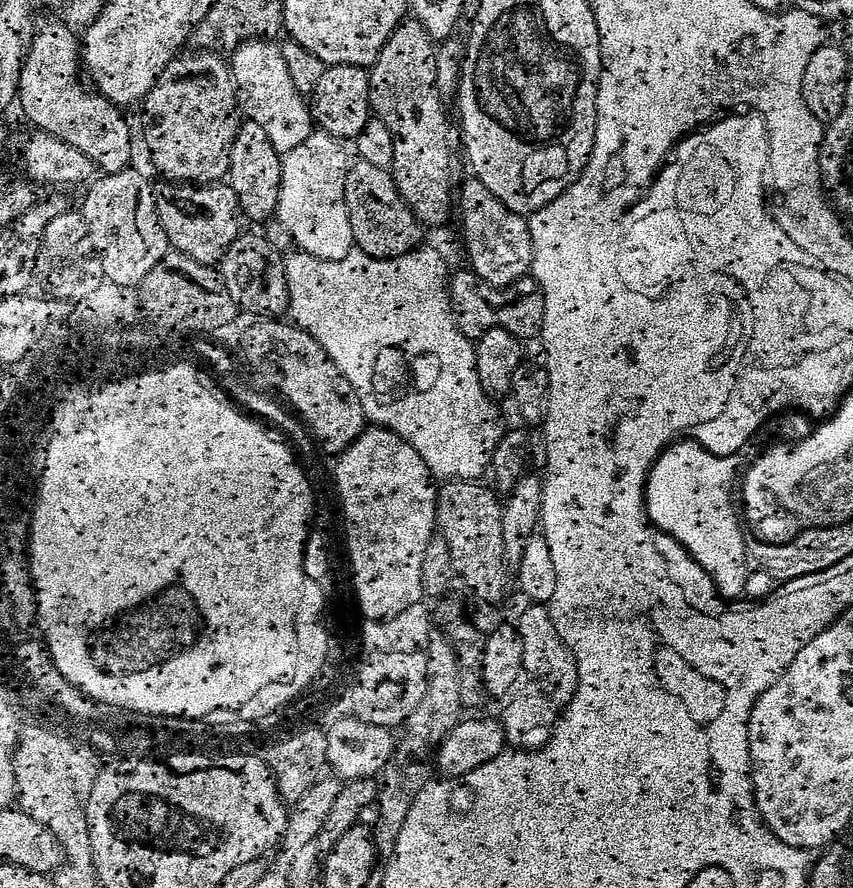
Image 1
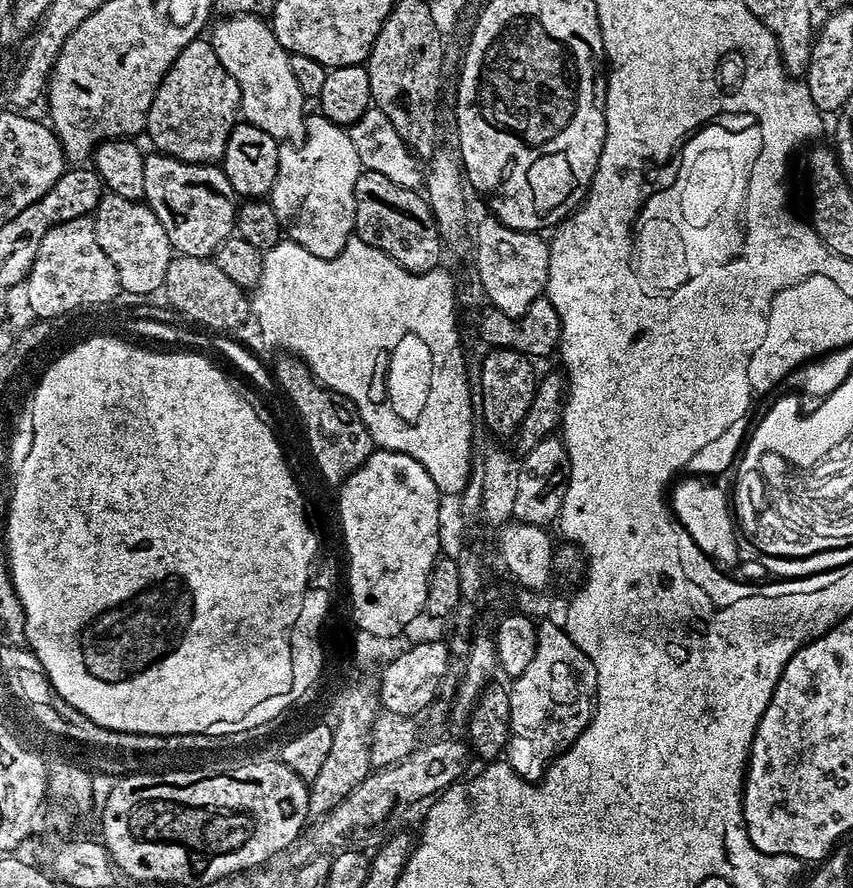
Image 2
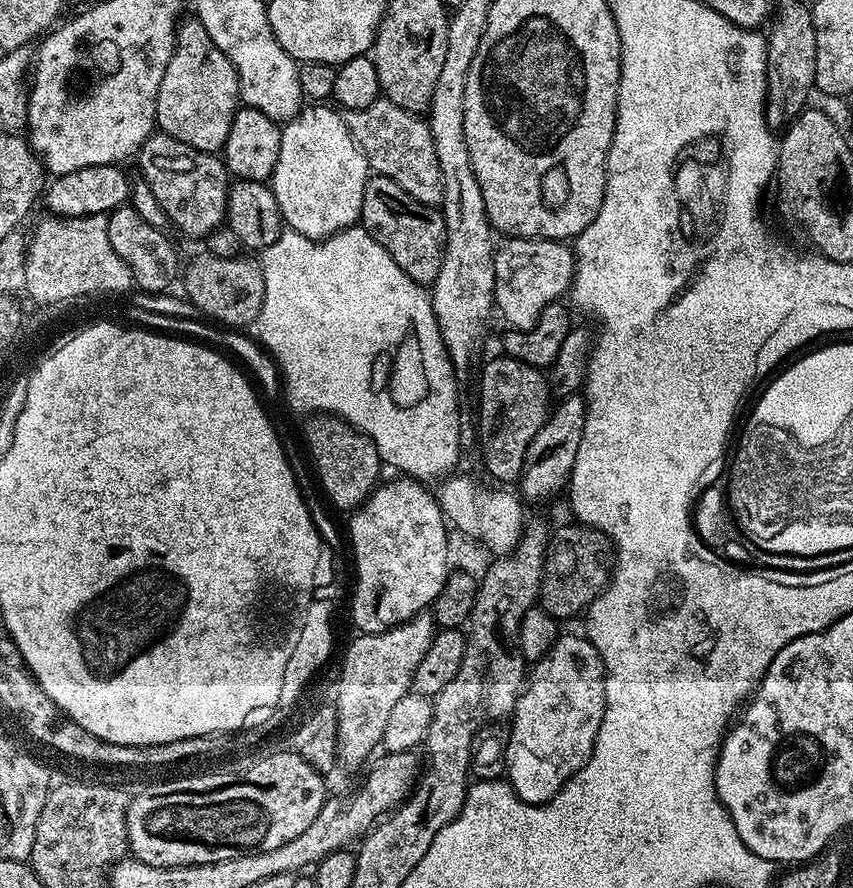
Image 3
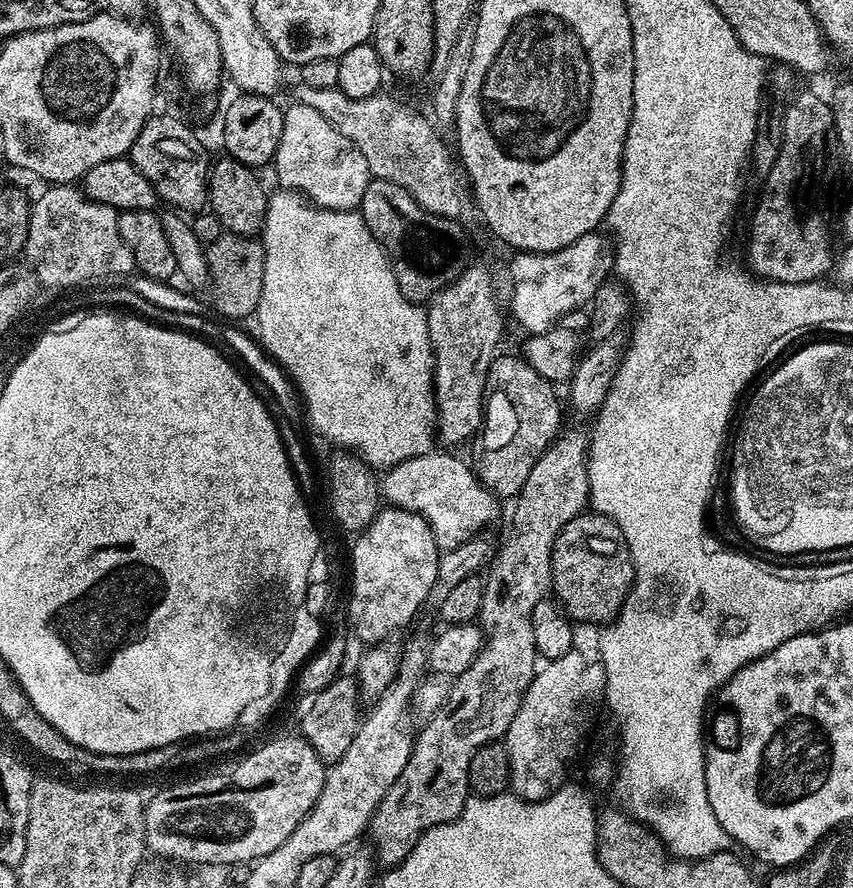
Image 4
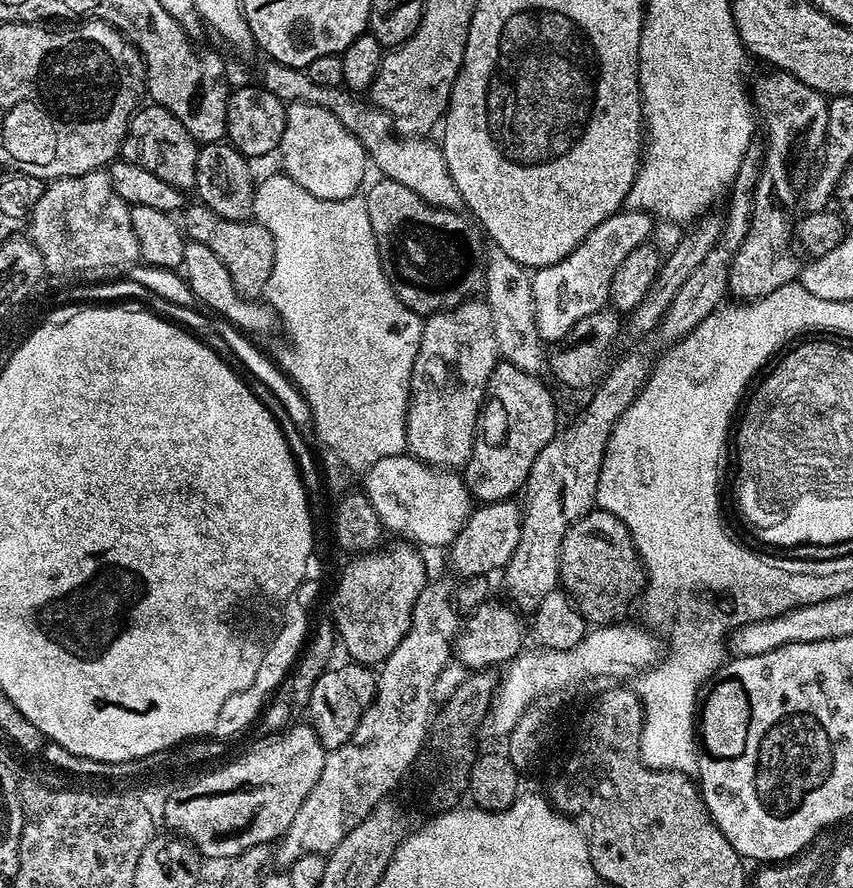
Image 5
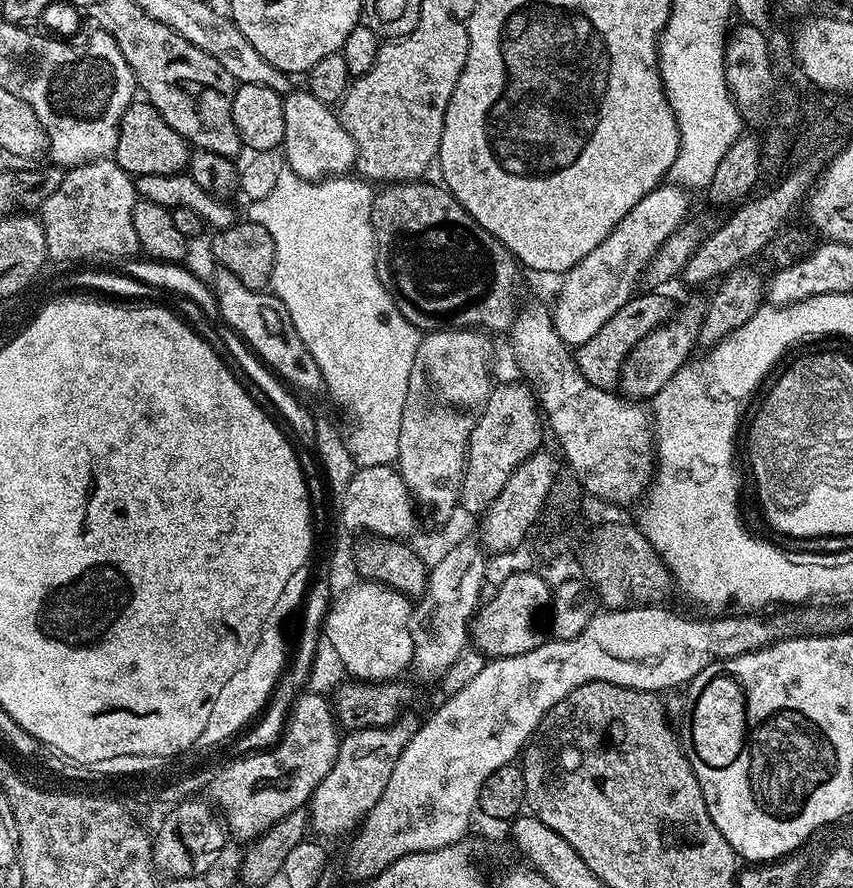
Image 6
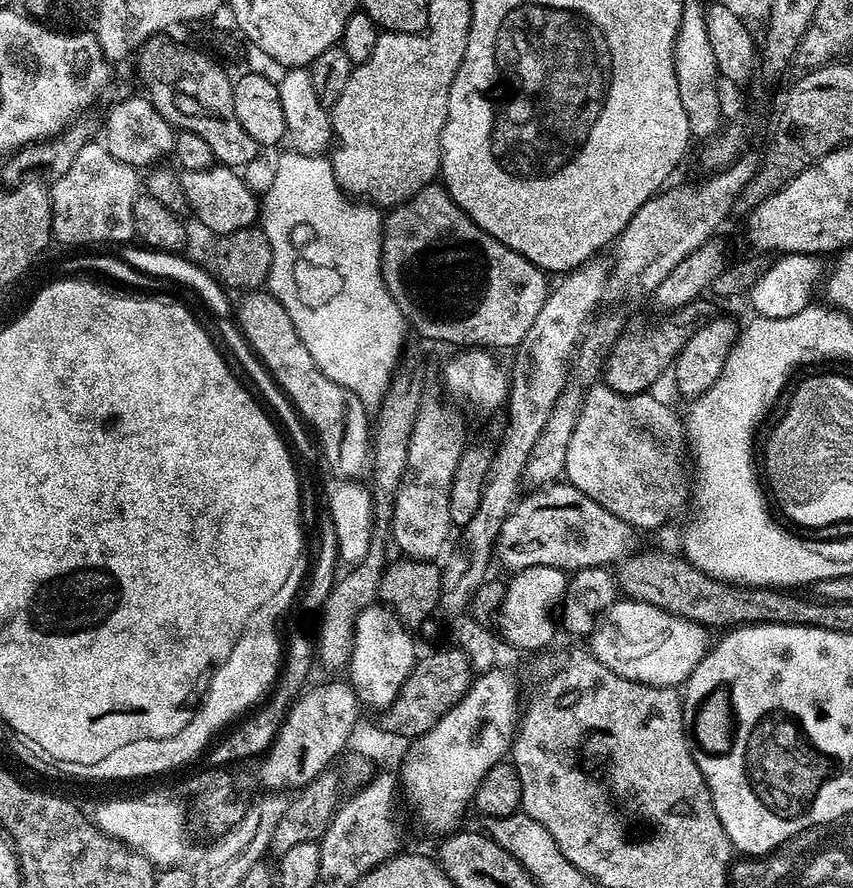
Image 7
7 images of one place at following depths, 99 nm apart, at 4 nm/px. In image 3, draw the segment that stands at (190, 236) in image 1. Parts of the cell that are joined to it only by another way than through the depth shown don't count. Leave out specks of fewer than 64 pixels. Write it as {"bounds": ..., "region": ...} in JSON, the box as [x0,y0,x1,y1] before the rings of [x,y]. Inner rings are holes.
{"bounds":[139,130,230,238],"region":[[[156,130],[140,145],[139,175],[154,190],[154,198],[162,202],[169,221],[184,236],[207,238],[225,223],[228,211],[230,173],[219,155],[194,150],[166,133]]]}

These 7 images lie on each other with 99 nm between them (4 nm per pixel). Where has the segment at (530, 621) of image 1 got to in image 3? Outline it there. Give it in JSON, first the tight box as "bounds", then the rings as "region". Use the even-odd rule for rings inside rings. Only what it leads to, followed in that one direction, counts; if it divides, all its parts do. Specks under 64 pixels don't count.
{"bounds":[503,635,606,804],"region":[[[561,635],[545,656],[531,665],[516,710],[510,717],[508,749],[503,763],[506,765],[506,780],[516,791],[519,800],[528,804],[545,804],[562,790],[562,786],[590,758],[594,742],[598,738],[598,726],[606,714],[606,673],[600,652],[583,635]]]}

